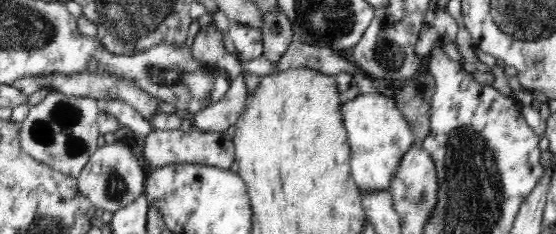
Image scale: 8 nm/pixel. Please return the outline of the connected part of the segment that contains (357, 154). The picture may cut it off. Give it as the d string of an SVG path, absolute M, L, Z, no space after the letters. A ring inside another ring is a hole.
M379 90L360 93L342 104L342 118L350 146L351 178L359 191L388 190L401 155L416 144L409 123L398 110L395 98Z

